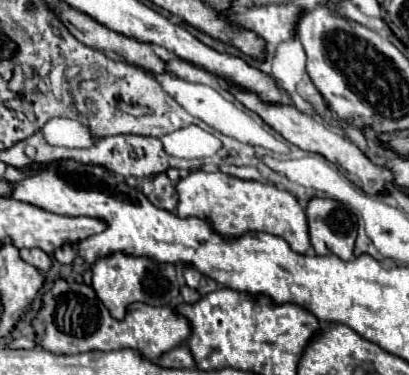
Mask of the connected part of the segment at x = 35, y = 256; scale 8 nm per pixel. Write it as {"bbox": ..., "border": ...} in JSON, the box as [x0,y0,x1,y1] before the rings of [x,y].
{"bbox":[20,249,52,271],"border":[[[20,249],[20,257],[40,271],[48,271],[52,265],[50,257],[42,249]]]}

